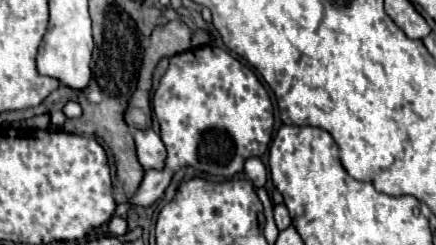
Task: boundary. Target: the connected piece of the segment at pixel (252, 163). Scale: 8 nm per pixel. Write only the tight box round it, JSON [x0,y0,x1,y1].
[245,157,267,187]

